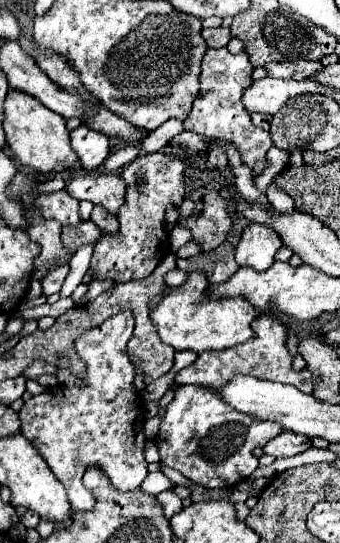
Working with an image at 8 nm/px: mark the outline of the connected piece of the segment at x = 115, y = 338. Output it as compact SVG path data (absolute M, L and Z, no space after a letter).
M119 310L101 326L83 332L73 342L73 348L87 368L85 376L79 378L85 386L53 386L43 394L31 396L19 412L21 434L61 480L75 512L91 510L95 502L93 494L81 482L87 466L101 466L111 484L123 492L135 490L147 476L143 430L147 410L141 392L133 384L135 372L127 356L133 324L133 312Z

